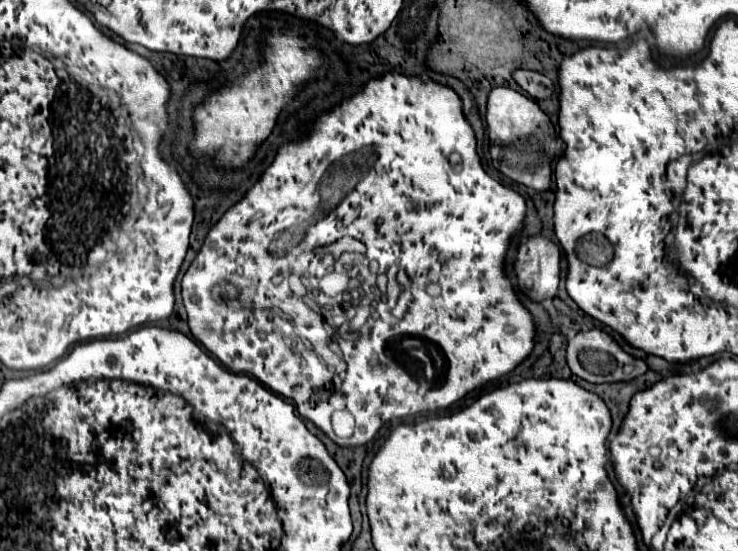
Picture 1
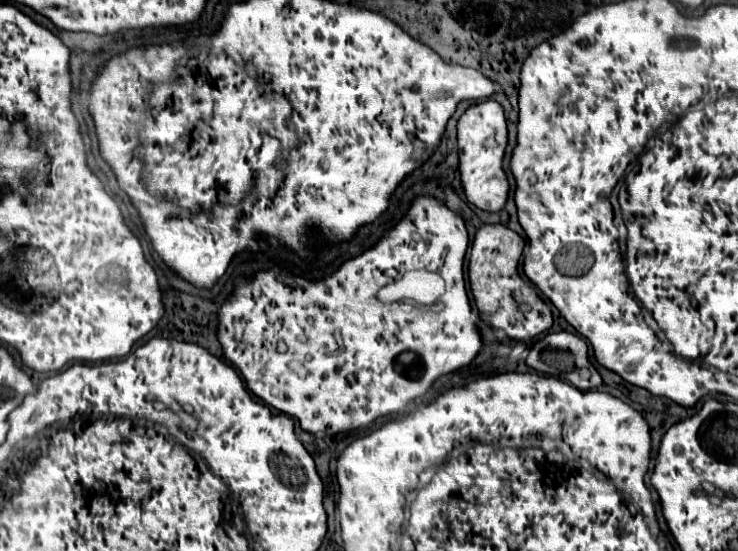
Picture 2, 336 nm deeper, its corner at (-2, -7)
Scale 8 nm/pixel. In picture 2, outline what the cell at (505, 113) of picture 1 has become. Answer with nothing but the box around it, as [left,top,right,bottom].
[458,99,510,211]

